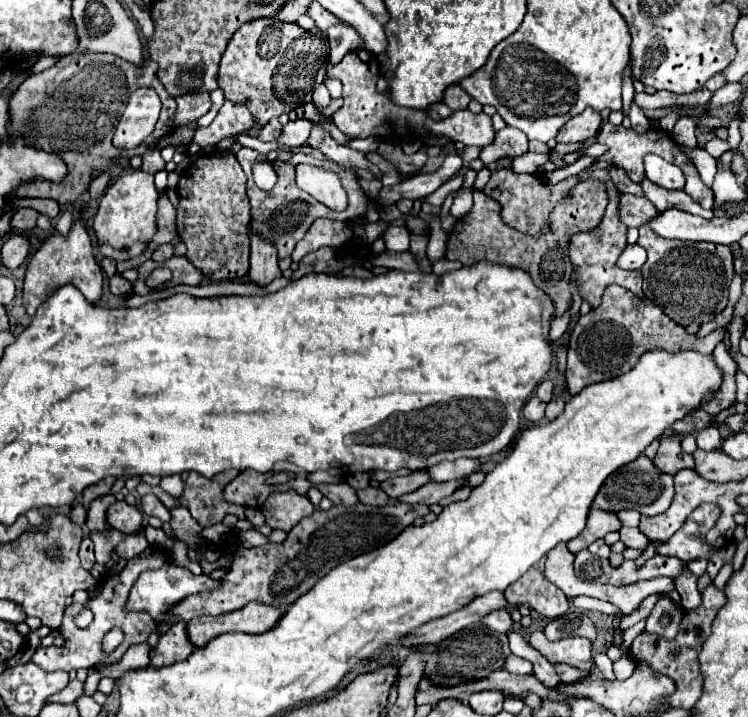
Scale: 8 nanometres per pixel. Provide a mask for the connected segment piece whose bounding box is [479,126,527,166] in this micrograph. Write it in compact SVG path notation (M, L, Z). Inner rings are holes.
M510 126L497 131L495 140L479 152L479 160L489 166L505 156L521 156L527 152L527 136L519 129Z

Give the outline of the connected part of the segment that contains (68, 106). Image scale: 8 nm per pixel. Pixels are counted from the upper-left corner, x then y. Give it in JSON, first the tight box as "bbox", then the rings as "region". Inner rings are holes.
{"bbox":[9,54,175,204],"region":[[[69,54],[61,58],[53,68],[29,76],[9,100],[9,136],[23,138],[25,144],[35,142],[37,148],[45,152],[55,152],[67,164],[67,176],[61,182],[33,178],[27,184],[17,186],[17,198],[53,198],[59,204],[69,204],[83,196],[91,184],[91,170],[101,168],[113,156],[141,156],[147,152],[149,142],[157,142],[167,136],[173,128],[173,108],[175,100],[169,100],[165,88],[155,78],[153,84],[147,84],[151,74],[119,74],[121,64],[129,70],[129,62],[115,58],[113,64],[109,58],[81,58],[81,54]],[[93,70],[97,70],[93,74]],[[141,82],[141,84],[135,84]],[[139,86],[151,86],[161,98],[161,116],[153,130],[153,138],[147,138],[135,150],[119,150],[111,144],[115,126],[125,110],[127,98]],[[47,96],[47,98],[45,98]]]}

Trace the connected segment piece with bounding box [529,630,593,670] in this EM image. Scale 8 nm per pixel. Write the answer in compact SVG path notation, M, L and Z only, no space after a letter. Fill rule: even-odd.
M539 630L539 632L533 632L529 636L529 644L535 650L539 650L547 660L565 662L565 664L575 666L579 670L591 670L593 668L593 644L589 640L579 638L579 636L551 642Z

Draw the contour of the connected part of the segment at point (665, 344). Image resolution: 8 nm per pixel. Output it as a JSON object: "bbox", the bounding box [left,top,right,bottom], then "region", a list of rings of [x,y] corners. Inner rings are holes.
{"bbox":[565,284,725,396],"region":[[[611,284],[605,290],[601,306],[581,316],[571,332],[567,352],[567,372],[565,372],[569,394],[573,396],[589,384],[619,376],[621,372],[637,364],[641,352],[647,352],[649,348],[663,348],[667,352],[697,350],[701,354],[711,354],[715,346],[721,342],[723,334],[725,330],[719,328],[709,336],[697,338],[695,334],[689,334],[681,324],[675,324],[675,320],[671,320],[665,312],[661,312],[661,308],[657,308],[649,298],[637,300],[633,292],[617,284]]]}

